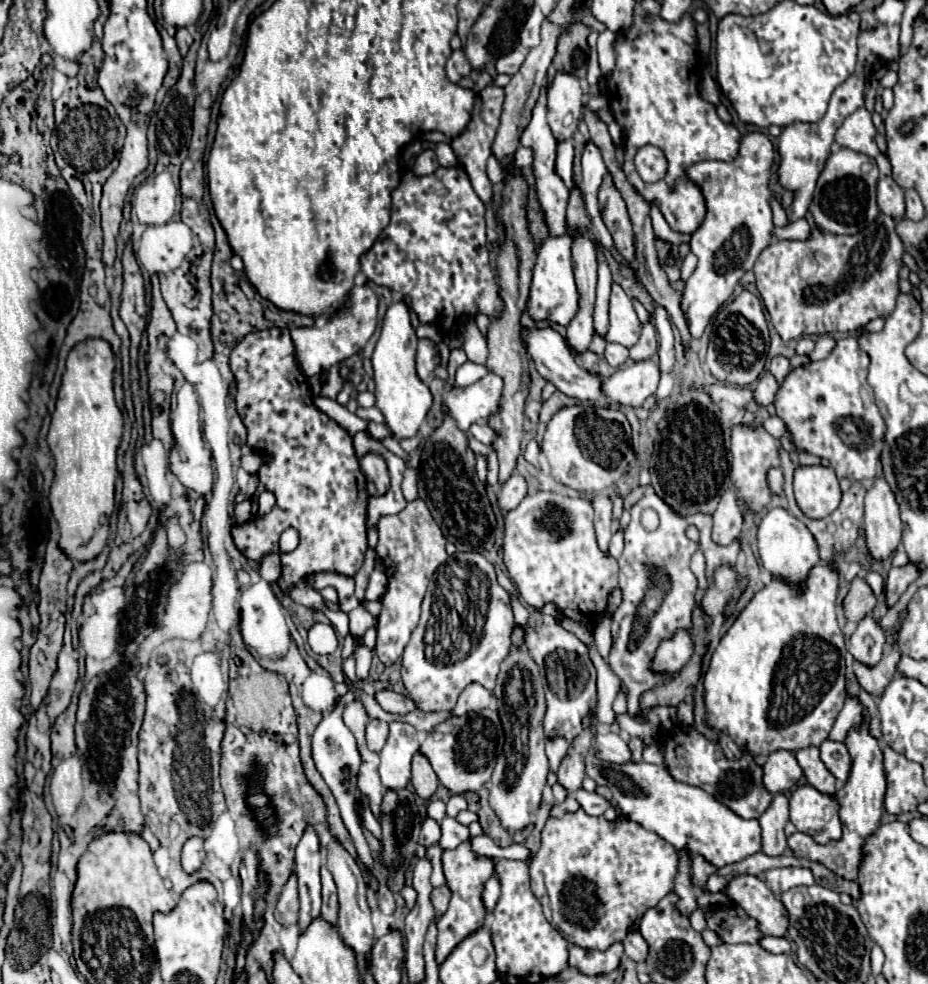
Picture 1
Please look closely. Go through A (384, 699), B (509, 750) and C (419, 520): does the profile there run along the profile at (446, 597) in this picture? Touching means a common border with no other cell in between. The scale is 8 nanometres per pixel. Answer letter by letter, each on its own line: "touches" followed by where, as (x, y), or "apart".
A: touches (412, 701)
B: touches (499, 667)
C: touches (421, 609)

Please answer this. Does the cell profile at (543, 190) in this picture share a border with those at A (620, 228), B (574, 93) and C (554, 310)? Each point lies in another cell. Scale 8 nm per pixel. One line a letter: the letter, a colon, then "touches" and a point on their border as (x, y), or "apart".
A: apart
B: touches (546, 119)
C: touches (557, 235)

